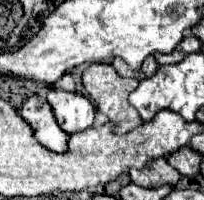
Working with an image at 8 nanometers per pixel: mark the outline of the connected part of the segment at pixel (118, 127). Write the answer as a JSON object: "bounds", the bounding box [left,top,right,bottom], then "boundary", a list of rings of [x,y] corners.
{"bounds":[83,64,143,134],"boundary":[[[91,64],[83,72],[83,86],[91,100],[97,104],[113,124],[117,134],[125,134],[143,124],[137,110],[129,104],[129,94],[137,88],[139,80],[123,78],[111,64]]]}

